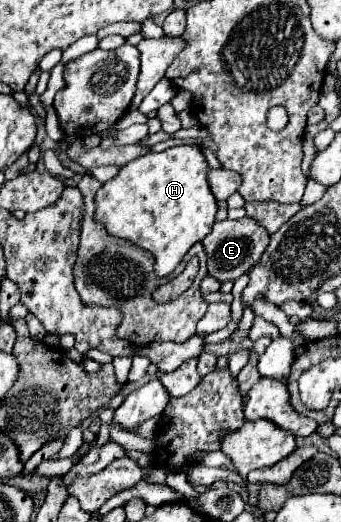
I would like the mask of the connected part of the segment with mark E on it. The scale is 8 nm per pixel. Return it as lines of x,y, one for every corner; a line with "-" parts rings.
247,216
241,220
227,218
223,222
215,222
211,234
201,244
207,252
207,274
219,282
227,282
237,280
259,262
261,254
269,244
269,232
263,230
263,226
259,226
257,222
251,222
251,218

